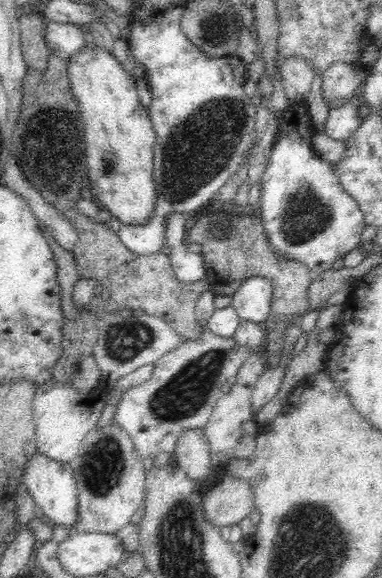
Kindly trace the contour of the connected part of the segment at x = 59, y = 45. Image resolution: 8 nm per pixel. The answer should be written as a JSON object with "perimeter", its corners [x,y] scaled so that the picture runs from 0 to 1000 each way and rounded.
{"perimeter":[[[149,38],[118,40],[118,67],[131,87],[149,88],[165,99],[188,97],[228,83],[220,66],[223,47],[194,42],[152,42]]]}

